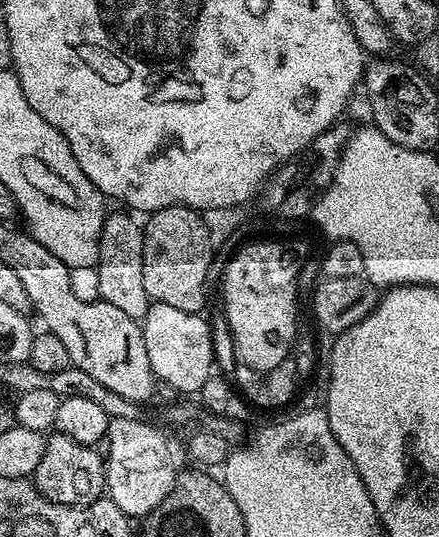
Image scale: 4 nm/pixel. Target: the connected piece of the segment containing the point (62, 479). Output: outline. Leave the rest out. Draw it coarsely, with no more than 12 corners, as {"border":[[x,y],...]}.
{"border":[[53,431],[34,473],[38,491],[66,506],[106,492],[106,460]]}

